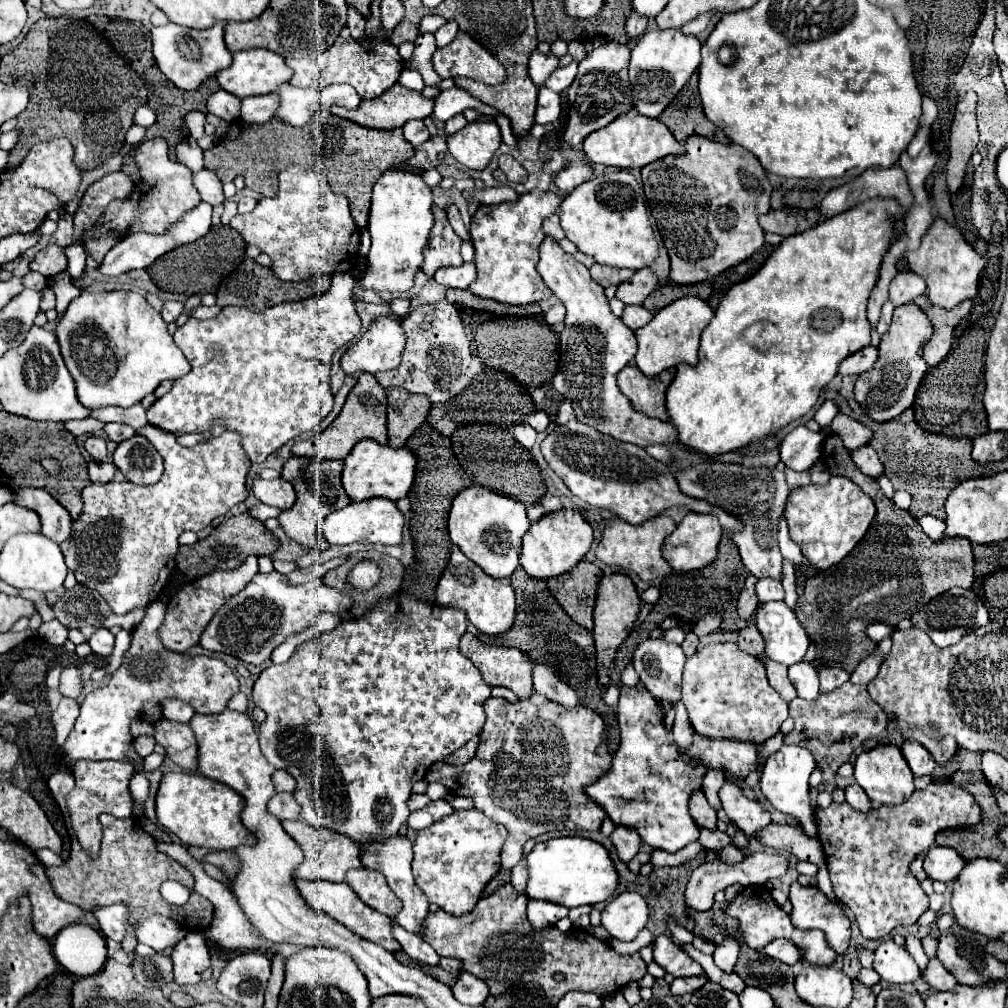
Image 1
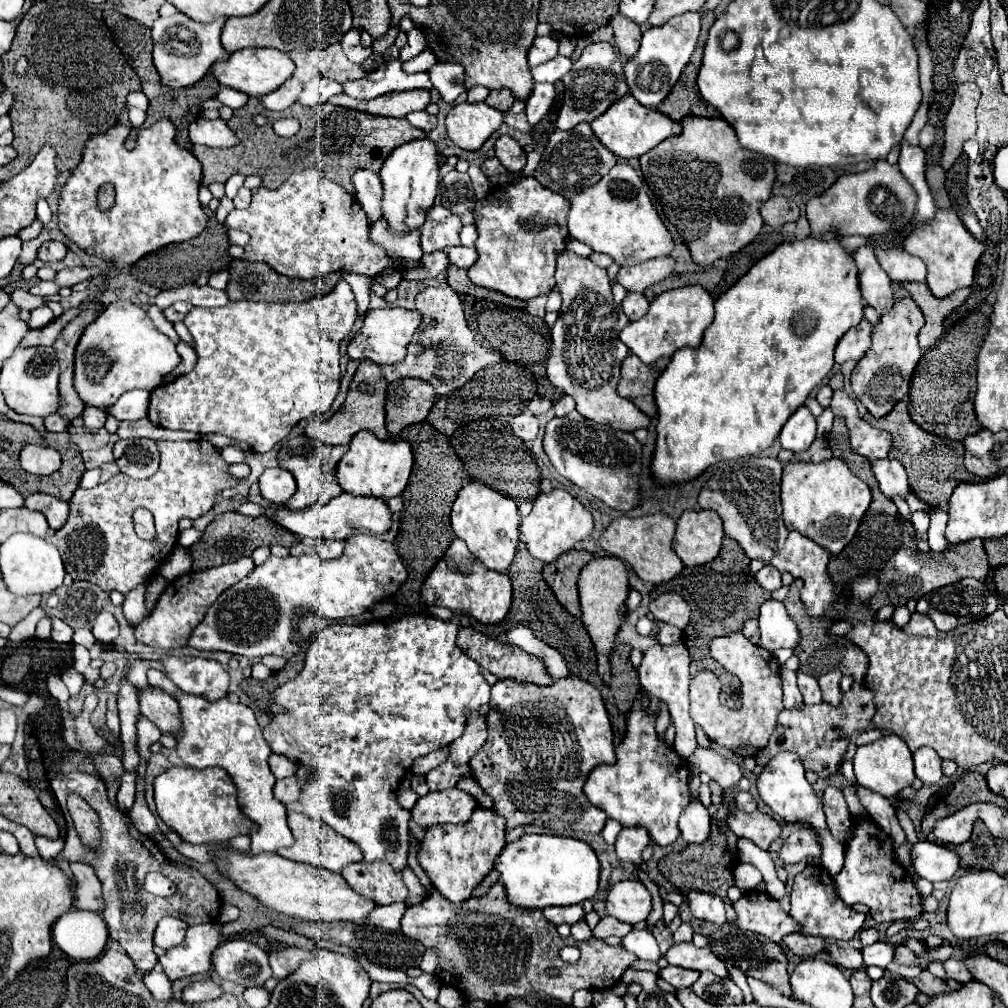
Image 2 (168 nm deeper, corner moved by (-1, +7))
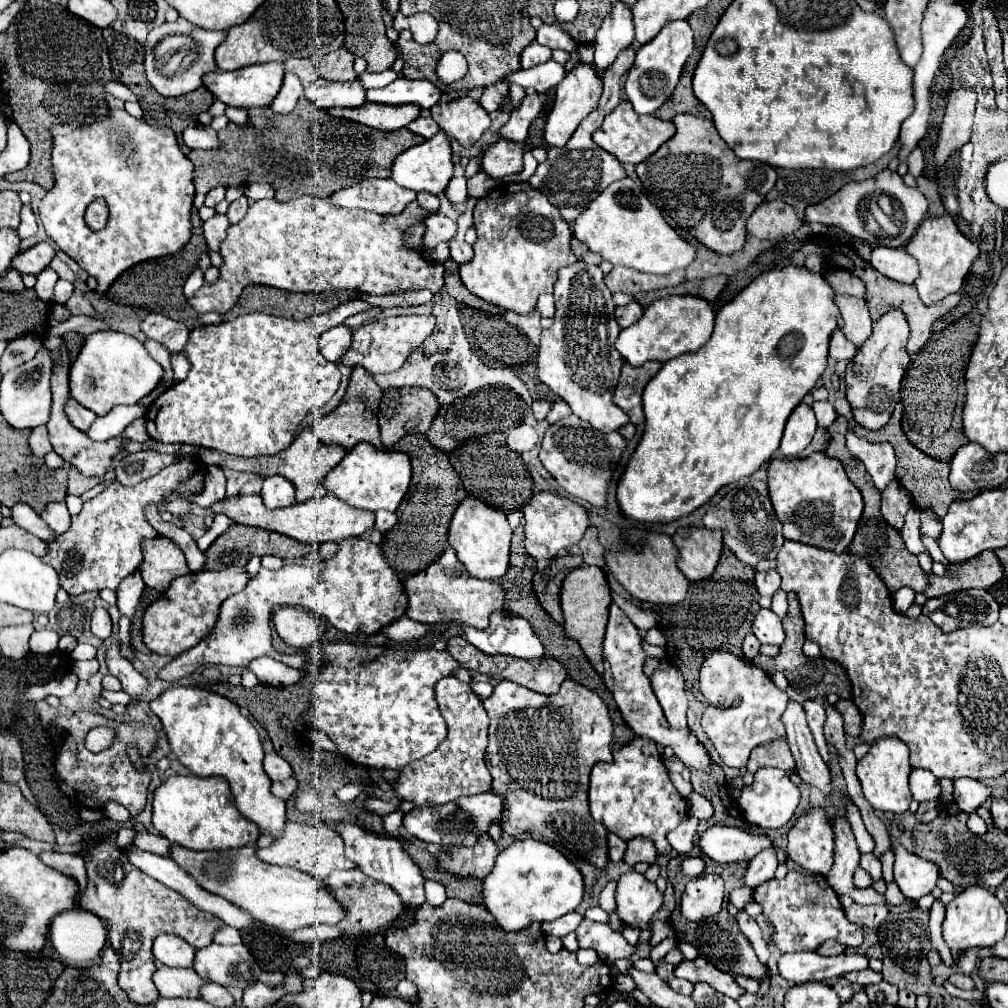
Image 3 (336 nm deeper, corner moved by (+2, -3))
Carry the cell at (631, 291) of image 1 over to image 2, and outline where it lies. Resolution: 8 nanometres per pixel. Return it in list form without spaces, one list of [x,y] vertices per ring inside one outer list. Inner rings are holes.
[[[656,257],[632,267],[620,267],[616,281],[630,293],[642,293],[646,287],[666,279],[674,269],[672,257]]]

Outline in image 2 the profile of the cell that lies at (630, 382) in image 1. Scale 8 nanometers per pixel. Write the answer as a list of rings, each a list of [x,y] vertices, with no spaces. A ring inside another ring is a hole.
[[[630,353],[622,363],[622,377],[618,381],[618,393],[630,399],[648,417],[656,417],[658,407],[654,401],[654,385],[668,363],[670,359],[660,359],[652,365],[644,365],[636,355]]]

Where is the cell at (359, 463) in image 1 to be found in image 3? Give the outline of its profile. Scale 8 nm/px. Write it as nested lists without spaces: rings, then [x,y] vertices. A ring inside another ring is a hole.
[[[359,443],[343,457],[343,461],[337,467],[333,467],[333,471],[329,471],[323,483],[327,491],[331,491],[337,499],[351,507],[369,511],[395,511],[411,483],[411,461],[407,453],[381,451],[369,443]]]

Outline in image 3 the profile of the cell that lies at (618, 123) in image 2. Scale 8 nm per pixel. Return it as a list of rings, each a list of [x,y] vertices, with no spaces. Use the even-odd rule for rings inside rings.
[[[621,101],[603,121],[603,125],[593,133],[593,141],[615,155],[621,163],[641,163],[653,155],[667,139],[675,135],[675,125],[671,121],[661,121],[655,115],[637,115],[629,101]]]

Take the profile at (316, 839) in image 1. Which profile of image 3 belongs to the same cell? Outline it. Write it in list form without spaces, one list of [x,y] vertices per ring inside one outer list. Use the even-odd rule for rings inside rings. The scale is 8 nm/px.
[[[287,821],[281,837],[275,839],[265,849],[257,849],[255,853],[265,863],[293,867],[293,869],[299,869],[303,873],[309,873],[311,877],[315,877],[319,881],[325,881],[329,877],[329,873],[335,869],[353,869],[355,867],[355,863],[345,857],[343,849],[345,849],[345,843],[343,843],[341,835],[331,825],[327,825],[327,823],[303,825],[303,823]]]

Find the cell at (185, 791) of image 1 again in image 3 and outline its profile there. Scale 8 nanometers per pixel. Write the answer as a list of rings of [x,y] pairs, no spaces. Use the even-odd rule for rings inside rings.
[[[173,775],[163,781],[153,795],[153,827],[173,845],[193,851],[237,849],[255,845],[259,837],[259,827],[237,811],[229,783],[223,777]]]

